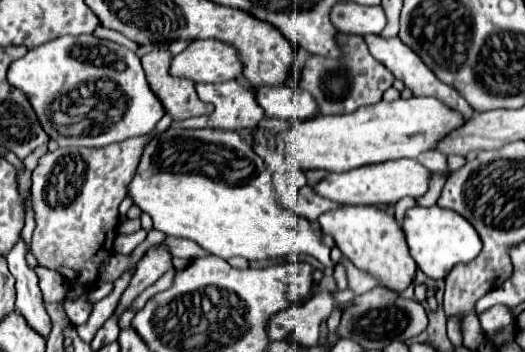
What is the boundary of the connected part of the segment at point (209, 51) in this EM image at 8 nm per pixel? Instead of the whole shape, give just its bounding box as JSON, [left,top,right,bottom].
[169,39,241,83]

